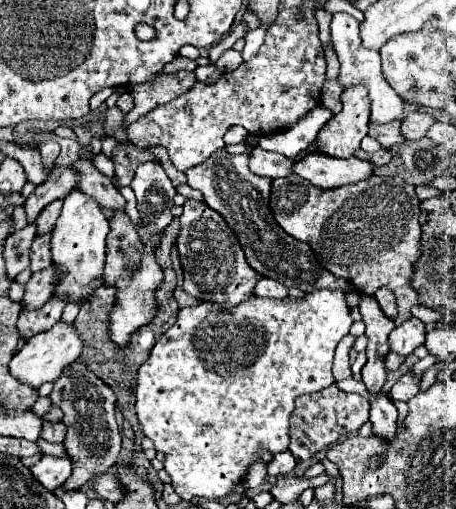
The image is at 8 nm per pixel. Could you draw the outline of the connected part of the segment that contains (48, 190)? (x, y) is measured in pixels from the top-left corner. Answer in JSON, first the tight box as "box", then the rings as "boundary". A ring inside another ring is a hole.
{"box":[26,166,80,222],"boundary":[[[54,166],[46,182],[36,186],[36,190],[26,200],[28,222],[34,222],[36,214],[40,214],[40,210],[46,204],[50,204],[56,198],[64,198],[72,188],[76,188],[78,180],[80,180],[80,174],[72,166]]]}

